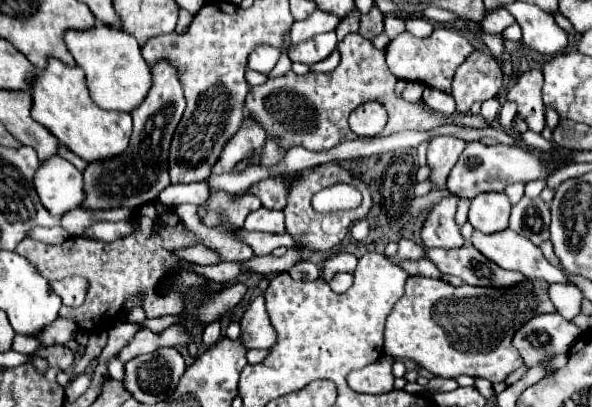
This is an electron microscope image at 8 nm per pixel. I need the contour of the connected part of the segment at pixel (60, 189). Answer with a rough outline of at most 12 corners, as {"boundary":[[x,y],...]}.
{"boundary":[[59,155],[41,163],[35,191],[55,217],[81,207],[81,171]]}

